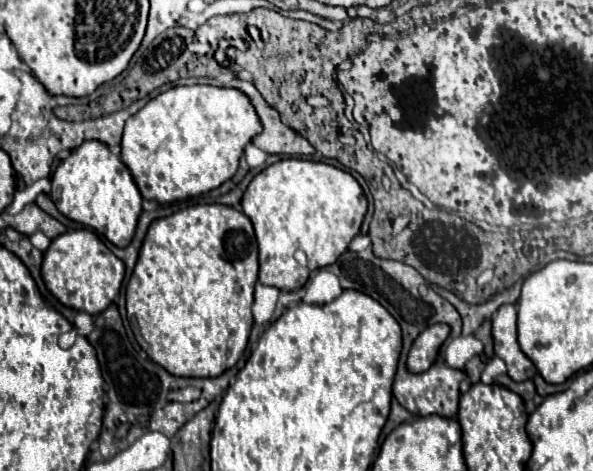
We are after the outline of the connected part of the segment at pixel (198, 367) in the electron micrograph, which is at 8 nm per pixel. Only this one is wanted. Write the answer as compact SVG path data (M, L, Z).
M192 205L188 209L182 209L170 217L164 217L164 219L156 219L148 233L146 233L146 239L142 243L142 249L140 249L140 257L138 257L138 263L134 267L134 273L126 285L126 317L128 317L128 323L132 327L132 333L138 341L138 345L148 353L148 357L162 365L170 375L176 375L176 377L218 377L222 375L226 369L234 367L238 363L238 359L244 355L244 349L248 345L248 335L250 335L250 329L252 329L252 301L254 301L254 285L258 281L258 245L256 245L256 237L254 237L254 229L252 229L252 223L250 219L242 213L242 211L236 211L234 207L228 207L228 205Z

